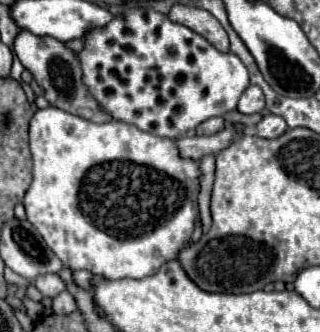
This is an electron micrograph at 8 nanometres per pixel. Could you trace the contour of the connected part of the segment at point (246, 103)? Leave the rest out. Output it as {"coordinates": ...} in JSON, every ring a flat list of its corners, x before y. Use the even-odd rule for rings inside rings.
{"coordinates":[[251,84,243,92,237,110,243,112,243,114,255,114,255,112,263,112,263,108,265,108,265,96,263,96,263,92,261,92,259,86,253,86]]}

